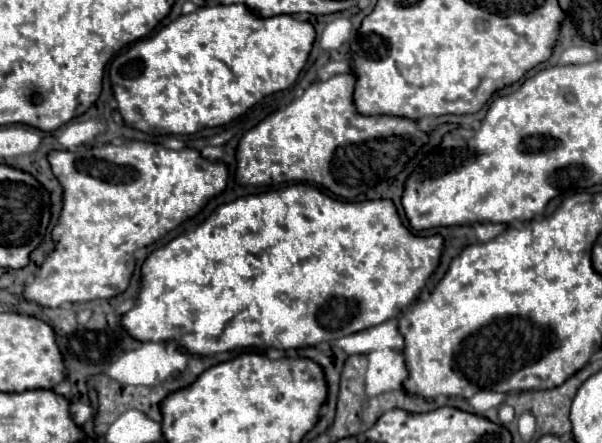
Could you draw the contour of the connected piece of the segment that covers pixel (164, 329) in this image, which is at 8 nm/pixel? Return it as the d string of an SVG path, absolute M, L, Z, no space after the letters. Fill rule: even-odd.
M295 184L279 190L271 190L257 196L237 198L229 204L219 206L207 220L203 220L195 230L185 232L165 246L153 250L145 262L141 264L141 290L135 300L135 306L121 314L119 324L121 328L139 342L175 342L187 354L197 356L213 356L227 350L249 348L249 346L269 346L269 348L307 348L317 346L321 342L339 340L343 336L355 334L359 330L371 328L373 324L381 324L385 320L397 318L403 308L407 308L425 286L427 278L439 264L439 256L443 252L443 238L441 236L413 236L399 220L399 214L391 200L365 200L365 202L339 202L331 196L323 194L315 186L309 184Z

